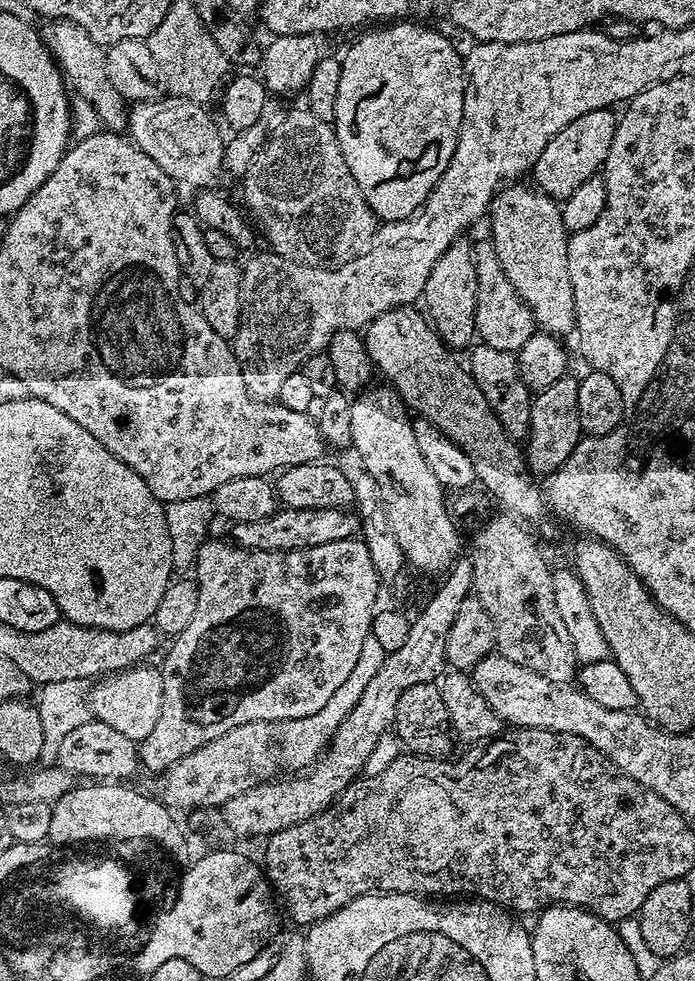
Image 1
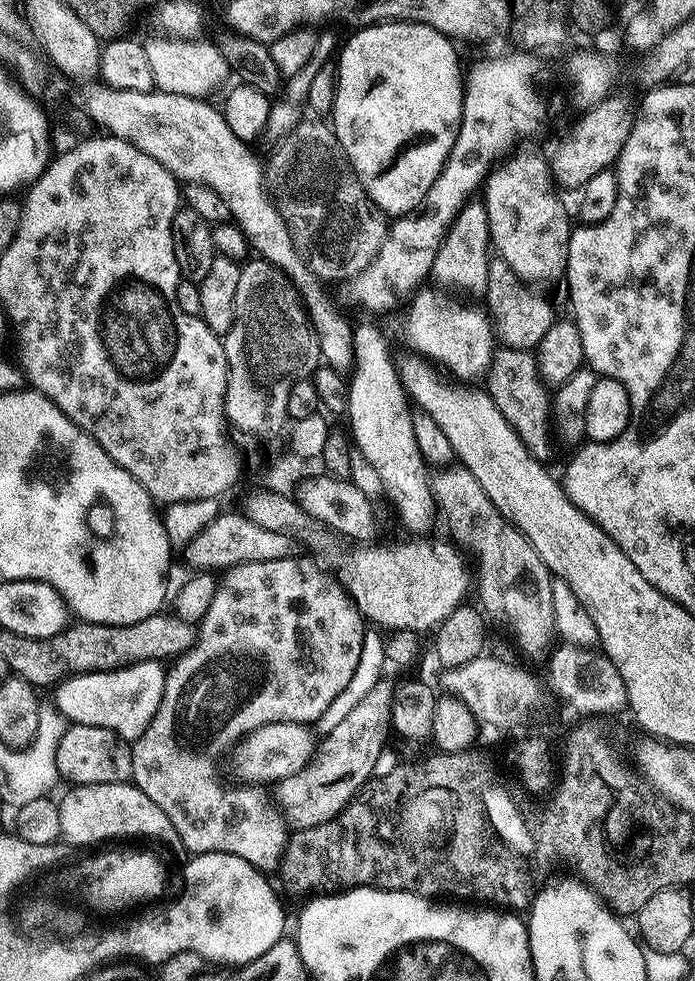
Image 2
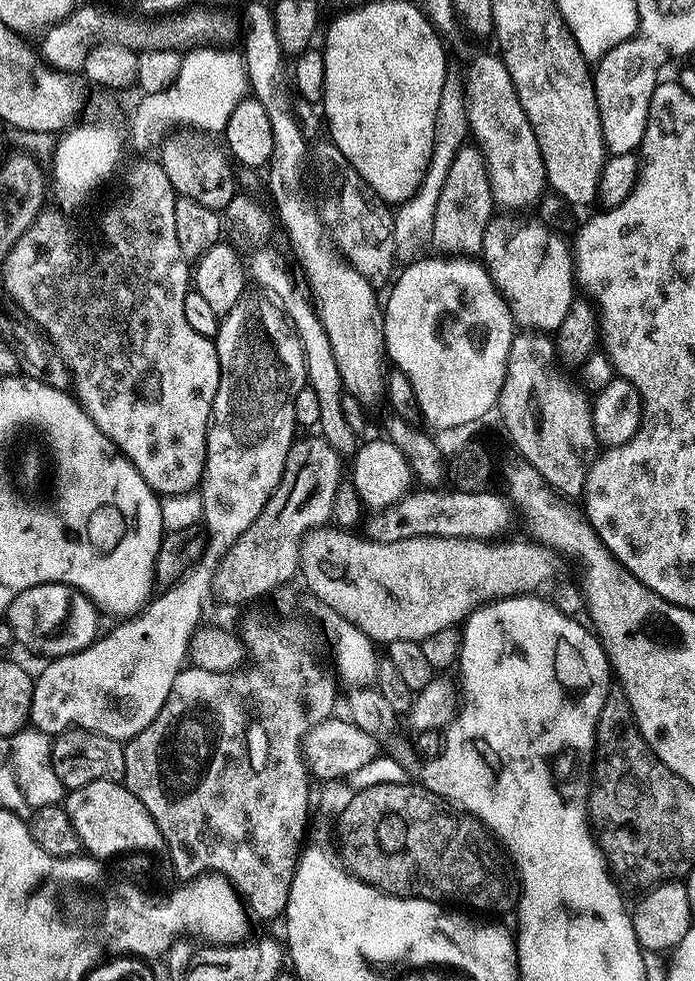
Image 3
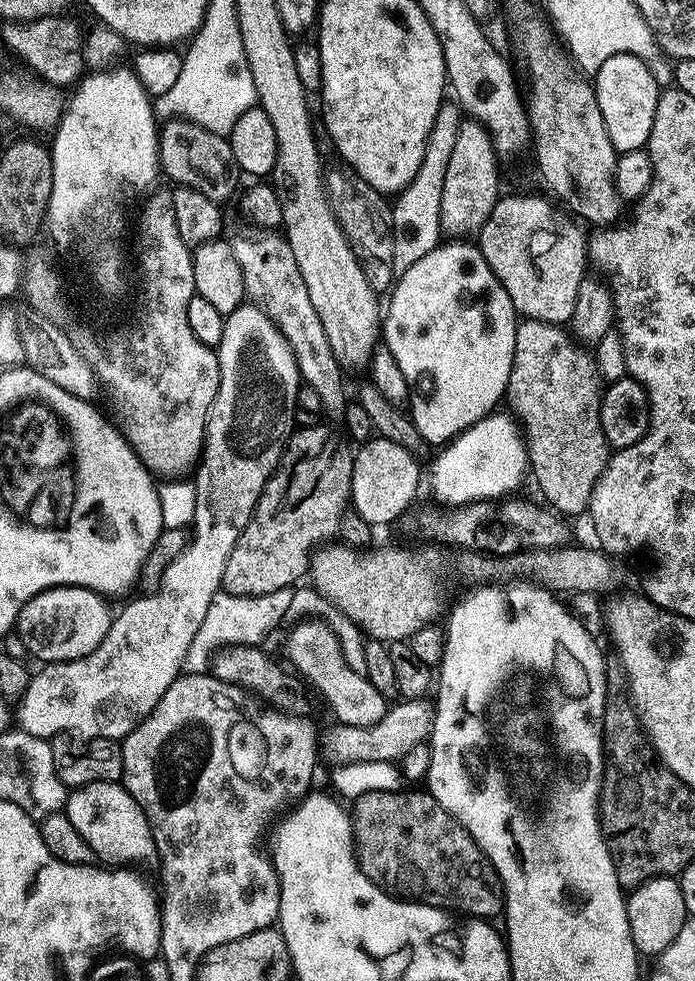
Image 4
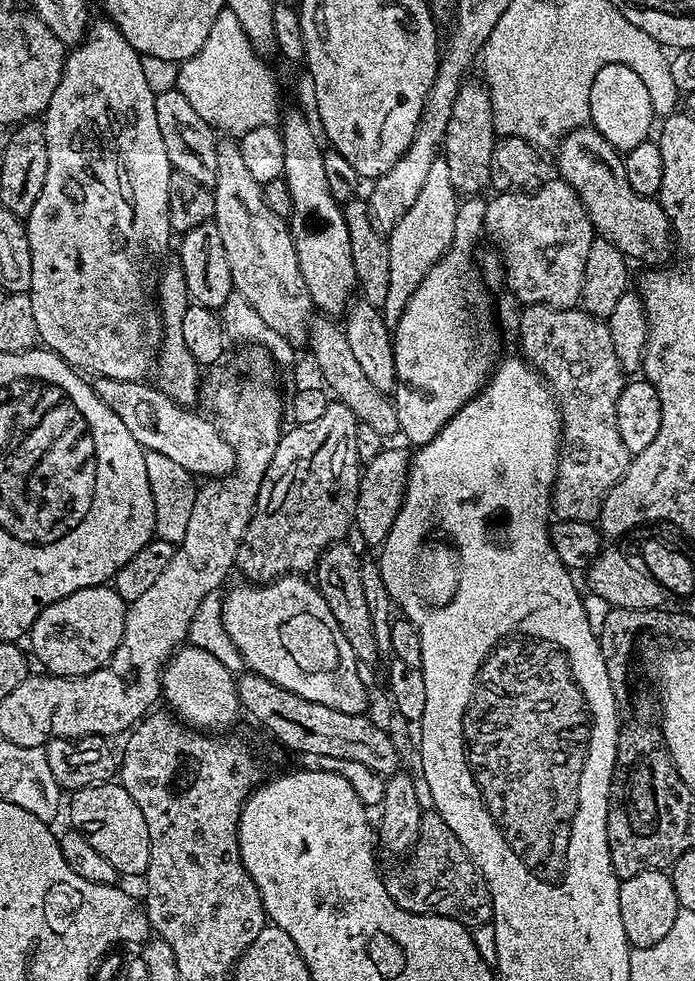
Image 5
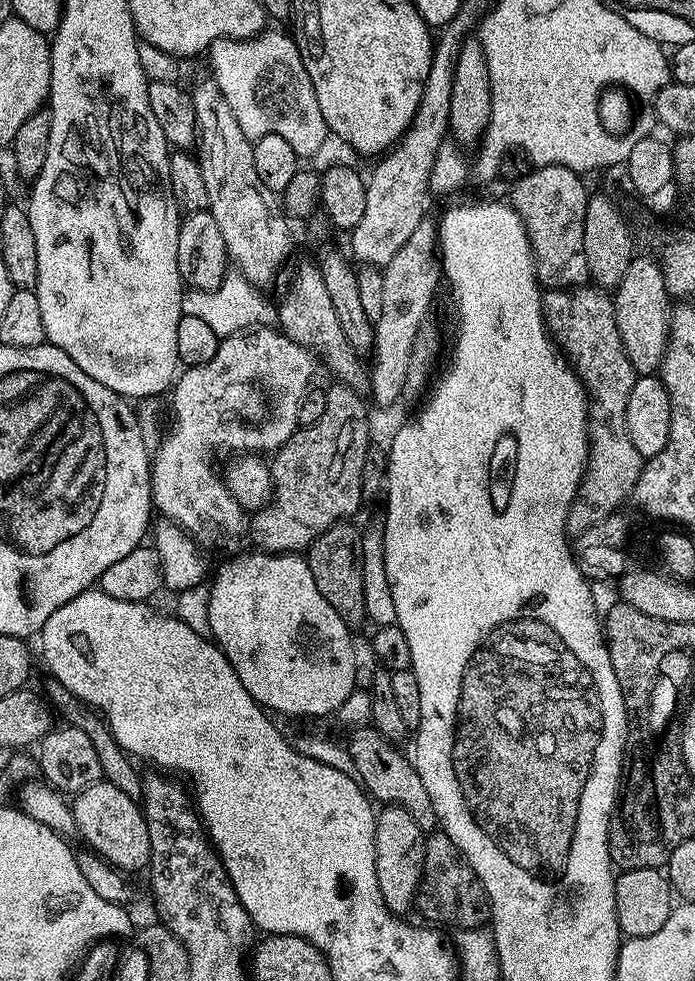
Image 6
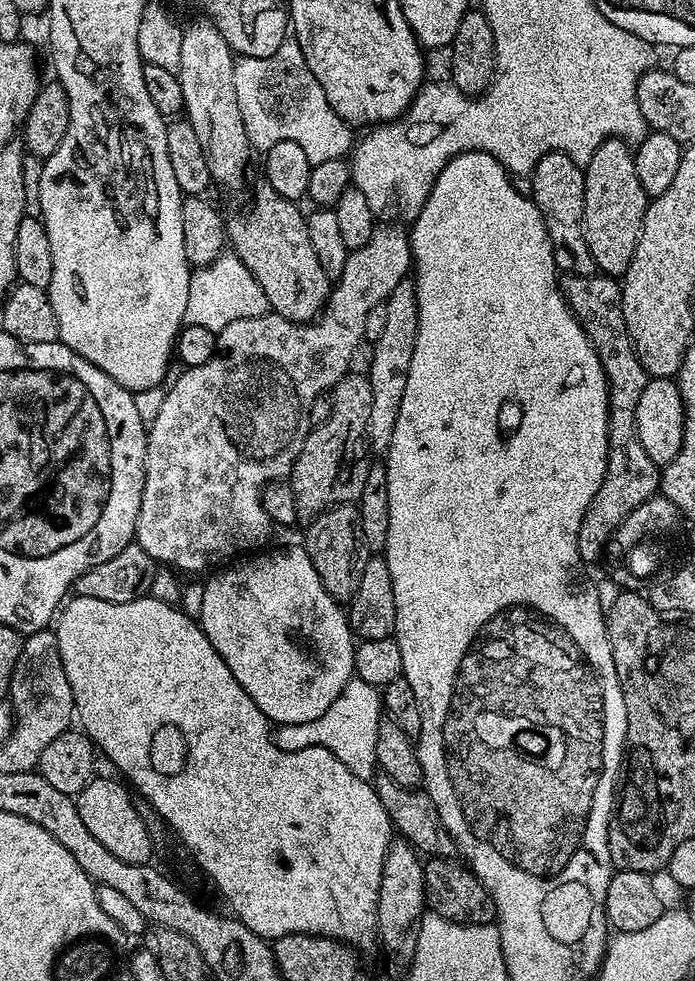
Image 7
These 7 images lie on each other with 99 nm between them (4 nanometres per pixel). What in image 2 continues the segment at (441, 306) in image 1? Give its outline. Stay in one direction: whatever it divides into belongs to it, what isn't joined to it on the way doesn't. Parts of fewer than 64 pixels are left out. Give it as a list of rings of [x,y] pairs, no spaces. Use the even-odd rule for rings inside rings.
[[[472,198],[465,203],[464,208],[452,219],[452,224],[445,232],[444,238],[434,254],[431,279],[437,285],[447,286],[452,290],[465,288],[468,292],[484,294],[488,291],[489,263],[488,215],[483,203],[479,199]]]

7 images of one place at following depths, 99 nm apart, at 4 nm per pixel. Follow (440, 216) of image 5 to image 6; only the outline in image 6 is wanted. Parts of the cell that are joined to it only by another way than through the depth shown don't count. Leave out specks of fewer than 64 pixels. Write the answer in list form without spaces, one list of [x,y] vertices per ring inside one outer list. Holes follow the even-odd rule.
[[[426,218],[423,220],[419,226],[414,229],[414,234],[410,234],[410,238],[406,241],[406,246],[402,246],[402,250],[398,250],[398,254],[394,254],[394,258],[390,258],[388,264],[383,265],[382,268],[384,277],[382,278],[382,314],[378,317],[378,320],[375,322],[375,341],[372,347],[372,364],[370,360],[370,396],[373,396],[382,407],[388,408],[396,399],[403,397],[405,395],[405,388],[407,386],[407,374],[411,366],[412,352],[415,350],[417,340],[420,339],[422,335],[422,329],[424,327],[424,319],[428,316],[428,311],[432,308],[432,299],[436,296],[436,287],[441,287],[442,284],[442,269],[438,259],[438,228],[435,223],[431,224],[431,219]]]

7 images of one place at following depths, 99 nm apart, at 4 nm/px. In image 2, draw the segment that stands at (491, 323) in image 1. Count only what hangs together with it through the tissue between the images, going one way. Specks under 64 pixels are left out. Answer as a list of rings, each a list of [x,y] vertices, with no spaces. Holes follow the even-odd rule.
[[[499,258],[493,259],[488,266],[488,291],[486,293],[486,308],[491,315],[492,323],[495,325],[495,335],[498,337],[501,345],[510,348],[527,348],[535,349],[540,339],[546,334],[552,322],[554,314],[552,314],[552,304],[540,292],[535,292],[535,287],[529,286],[525,281],[521,280],[518,274],[514,274],[514,270],[507,262]]]

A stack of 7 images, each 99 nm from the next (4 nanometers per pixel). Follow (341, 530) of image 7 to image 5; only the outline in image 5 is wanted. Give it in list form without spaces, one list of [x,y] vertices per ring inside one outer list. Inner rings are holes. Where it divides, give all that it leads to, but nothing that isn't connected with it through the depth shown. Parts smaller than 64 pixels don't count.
[[[348,542],[331,544],[320,555],[314,569],[314,583],[326,598],[330,614],[339,622],[342,635],[350,642],[357,661],[361,665],[372,664],[380,656],[380,644],[376,641],[376,624],[372,621],[372,608],[368,605],[368,592],[364,589],[364,572],[360,569],[360,556],[348,545]]]

